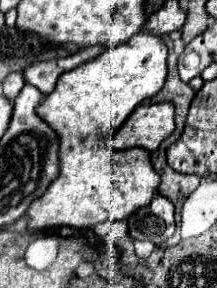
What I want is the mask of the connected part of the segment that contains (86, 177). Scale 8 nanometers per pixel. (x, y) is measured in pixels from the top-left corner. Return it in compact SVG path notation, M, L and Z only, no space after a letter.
M141 32L135 34L129 42L119 44L119 48L107 50L99 54L95 60L89 60L77 66L75 70L59 76L55 90L43 98L43 102L37 108L37 114L45 122L49 122L51 128L57 128L57 134L61 138L61 172L55 184L47 188L47 194L35 200L35 204L31 204L31 208L27 210L27 216L31 218L31 230L61 226L89 228L107 220L125 220L159 194L161 178L151 164L151 152L143 152L143 148L113 150L107 148L106 139L122 126L143 100L153 98L163 88L167 78L167 54L169 50L161 36L157 36L155 32Z

